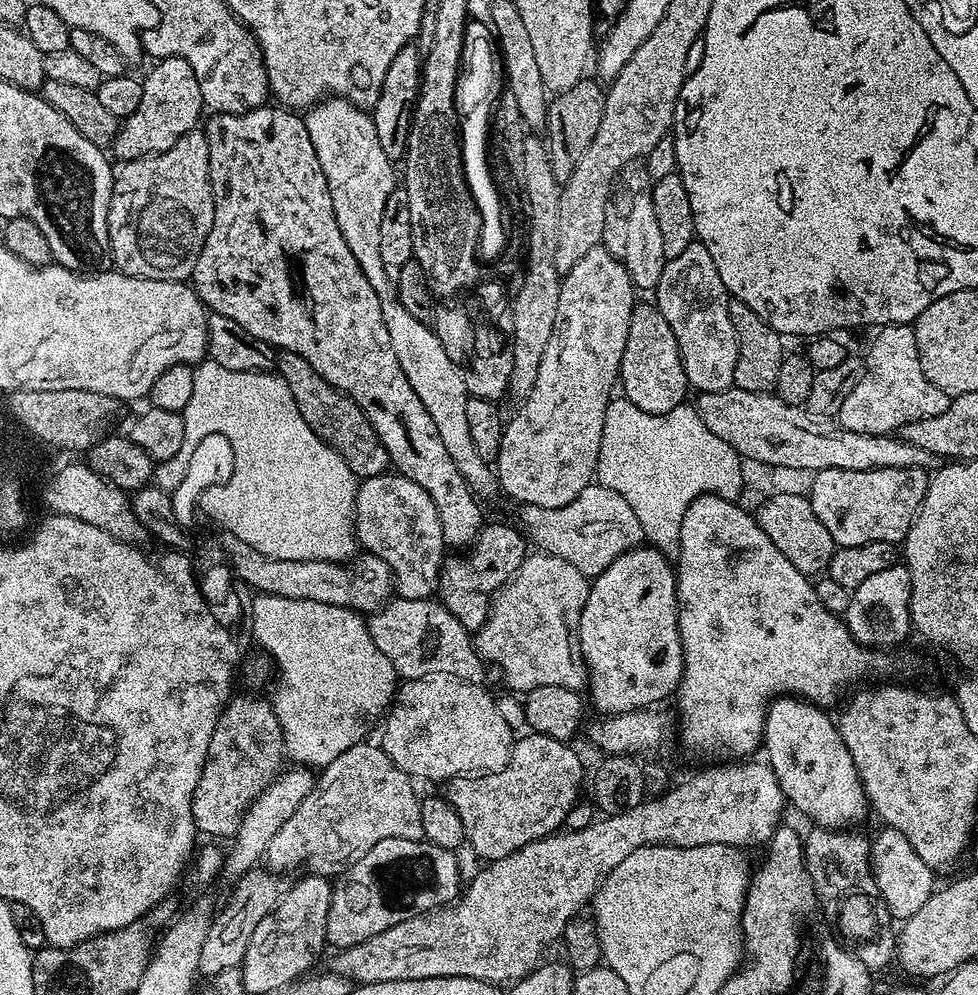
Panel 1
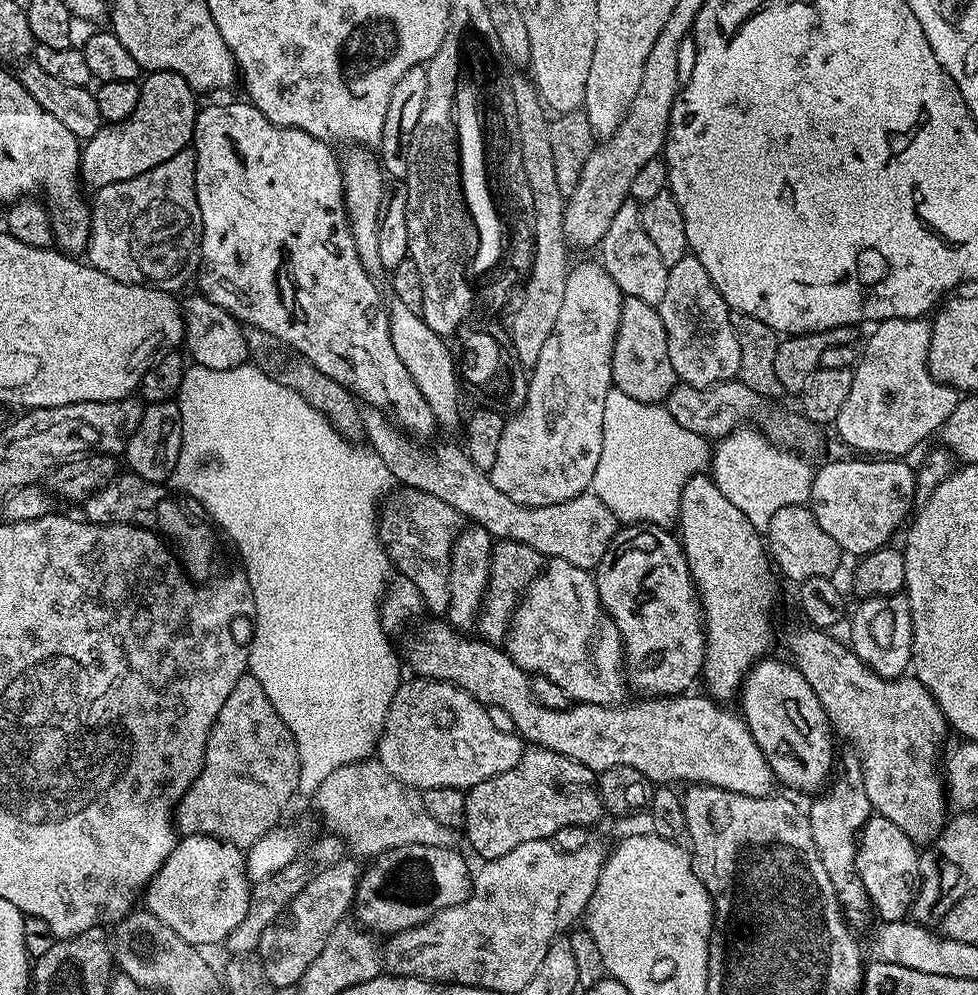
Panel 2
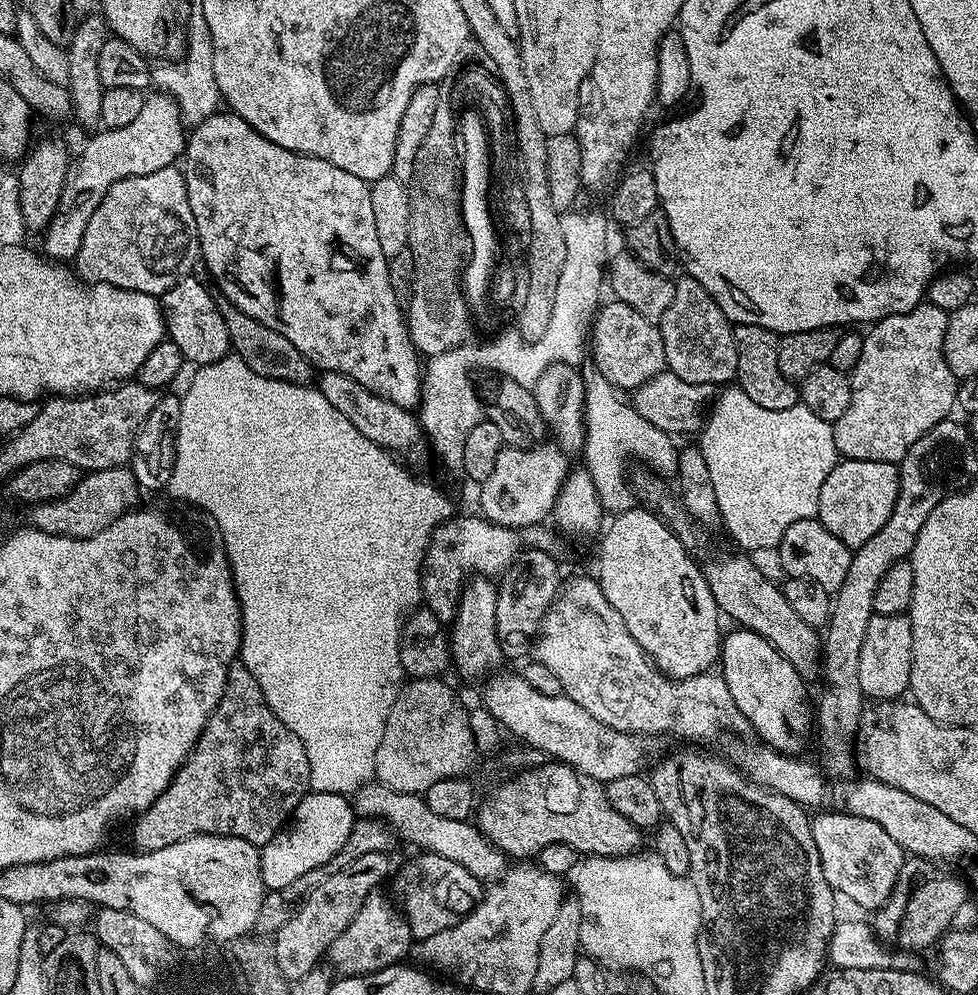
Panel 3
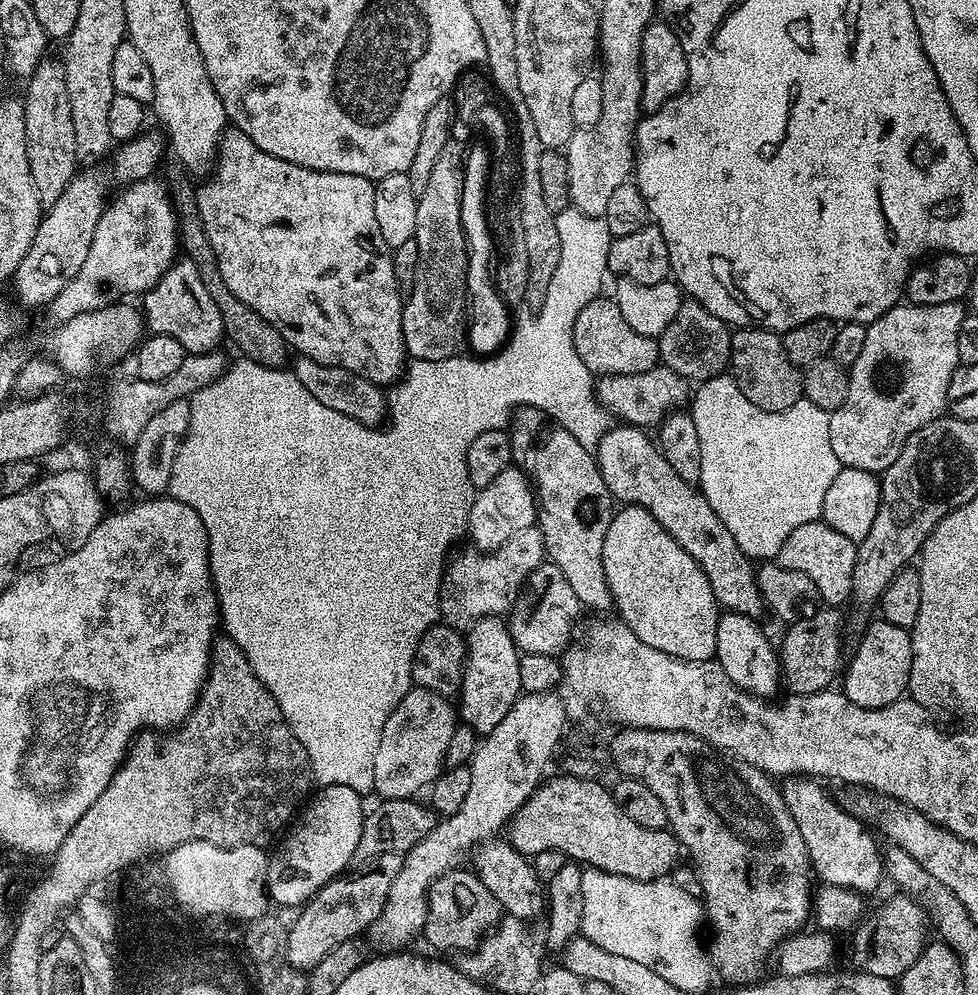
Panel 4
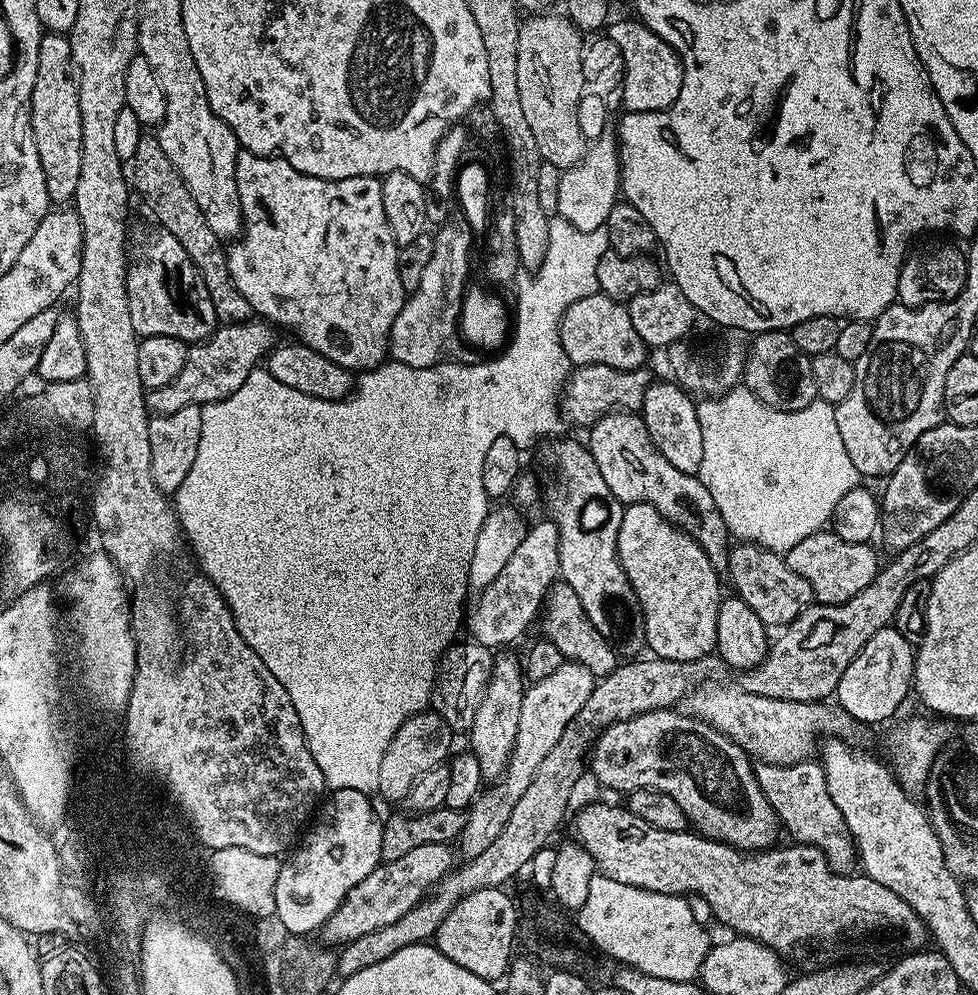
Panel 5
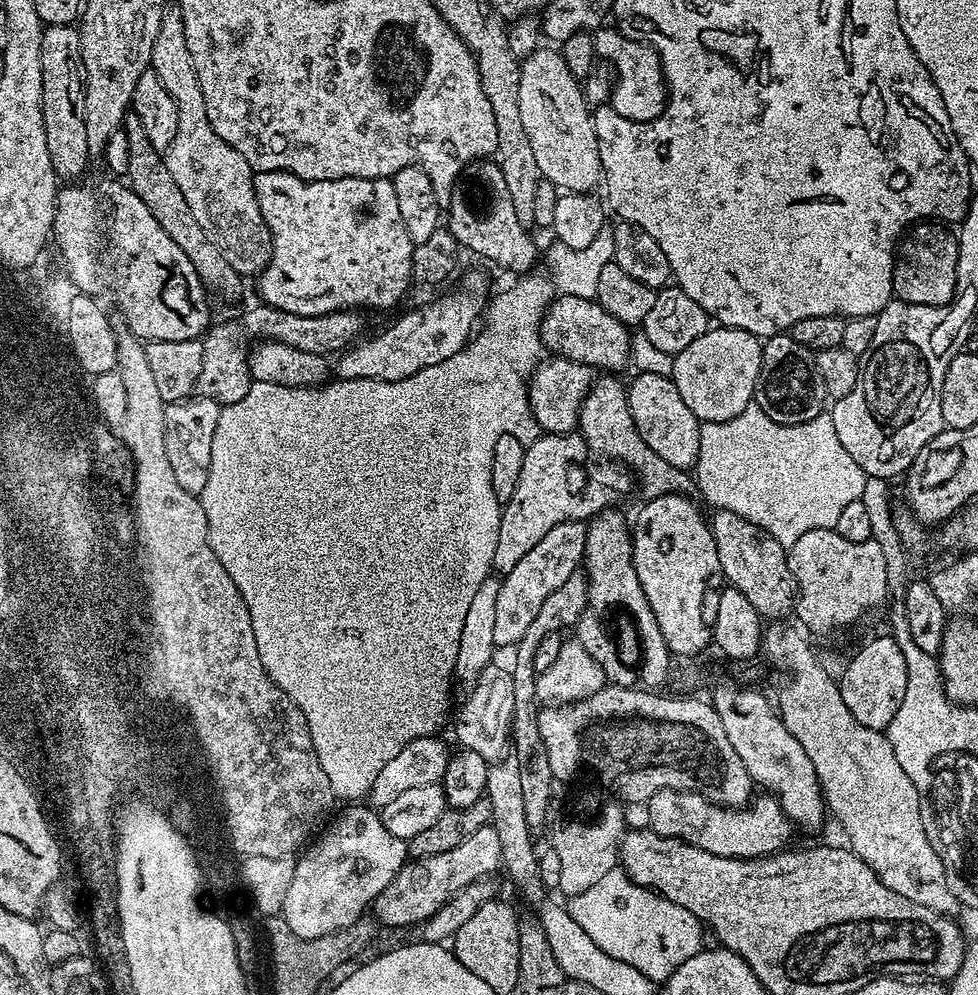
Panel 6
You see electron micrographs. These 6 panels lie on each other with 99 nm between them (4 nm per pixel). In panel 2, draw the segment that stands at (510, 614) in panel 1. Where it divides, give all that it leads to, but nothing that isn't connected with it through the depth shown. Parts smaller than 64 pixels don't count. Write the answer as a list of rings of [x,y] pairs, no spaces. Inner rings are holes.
[[[549,559],[516,606],[516,613],[512,616],[512,626],[508,630],[506,651],[523,672],[532,676],[545,676],[550,678],[550,682],[562,686],[562,690],[566,690],[569,701],[613,706],[625,703],[624,643],[620,640],[618,630],[612,625],[612,621],[606,618],[601,609],[596,577],[589,569],[570,566],[570,562],[565,560]]]

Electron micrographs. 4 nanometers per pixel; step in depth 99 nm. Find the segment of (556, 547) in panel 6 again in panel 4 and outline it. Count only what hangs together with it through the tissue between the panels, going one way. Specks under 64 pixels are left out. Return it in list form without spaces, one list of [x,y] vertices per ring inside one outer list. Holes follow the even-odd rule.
[[[533,526],[514,534],[514,538],[507,540],[496,552],[478,552],[469,550],[461,556],[453,555],[446,565],[444,581],[440,587],[440,614],[443,623],[457,630],[467,630],[478,620],[485,616],[503,617],[511,613],[513,604],[524,591],[524,584],[528,575],[537,568],[539,564],[545,563],[546,553],[544,550],[544,539],[539,527]]]

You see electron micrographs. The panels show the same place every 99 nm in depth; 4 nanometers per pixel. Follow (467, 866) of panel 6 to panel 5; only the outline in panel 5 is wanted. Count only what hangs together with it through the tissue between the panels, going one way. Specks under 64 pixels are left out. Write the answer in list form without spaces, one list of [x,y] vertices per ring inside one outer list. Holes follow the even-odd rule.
[[[448,844],[424,845],[397,860],[384,860],[362,882],[358,882],[358,886],[346,894],[342,906],[326,918],[323,928],[319,929],[319,939],[328,946],[343,946],[354,938],[362,938],[362,934],[370,934],[370,930],[398,922],[406,910],[425,899],[453,869],[450,849]]]

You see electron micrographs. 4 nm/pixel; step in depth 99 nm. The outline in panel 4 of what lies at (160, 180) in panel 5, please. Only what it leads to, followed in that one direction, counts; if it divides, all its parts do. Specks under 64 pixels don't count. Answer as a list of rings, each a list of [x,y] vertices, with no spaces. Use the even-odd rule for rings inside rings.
[[[180,176],[174,177],[172,184],[170,183],[170,199],[179,220],[182,252],[187,259],[194,262],[194,266],[200,271],[202,286],[206,286],[210,298],[214,298],[214,306],[218,306],[218,314],[222,314],[222,326],[227,343],[232,343],[240,351],[239,355],[243,359],[258,362],[258,366],[284,368],[287,365],[288,355],[290,355],[288,344],[282,338],[282,334],[278,334],[278,330],[274,330],[274,326],[270,326],[270,322],[262,318],[262,314],[250,310],[246,302],[234,298],[230,286],[222,282],[222,274],[214,258],[214,246],[210,246],[210,238],[206,238],[206,230],[202,226],[200,215],[196,213],[196,192],[183,180],[185,177]]]

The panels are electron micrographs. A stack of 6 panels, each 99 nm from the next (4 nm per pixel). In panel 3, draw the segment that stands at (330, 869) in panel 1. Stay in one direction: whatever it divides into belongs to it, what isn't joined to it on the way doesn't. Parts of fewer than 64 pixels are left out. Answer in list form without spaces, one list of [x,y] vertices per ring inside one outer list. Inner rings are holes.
[[[369,782],[355,793],[354,808],[361,817],[384,821],[399,839],[401,837],[418,846],[417,849],[458,862],[482,882],[499,879],[507,869],[508,862],[504,853],[493,846],[476,825],[471,821],[439,817],[417,793],[398,792],[379,782]]]

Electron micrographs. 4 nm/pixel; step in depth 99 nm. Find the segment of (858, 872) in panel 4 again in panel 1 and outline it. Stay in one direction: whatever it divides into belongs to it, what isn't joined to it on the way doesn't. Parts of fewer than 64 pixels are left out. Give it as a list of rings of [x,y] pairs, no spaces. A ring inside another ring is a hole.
[[[887,826],[881,827],[881,832],[877,834],[876,840],[870,844],[870,859],[872,861],[872,877],[874,882],[878,882],[878,890],[886,902],[888,912],[892,915],[893,921],[903,922],[914,918],[922,906],[932,896],[937,887],[934,877],[934,870],[918,858],[918,850],[910,846],[906,834],[902,830],[894,830]]]

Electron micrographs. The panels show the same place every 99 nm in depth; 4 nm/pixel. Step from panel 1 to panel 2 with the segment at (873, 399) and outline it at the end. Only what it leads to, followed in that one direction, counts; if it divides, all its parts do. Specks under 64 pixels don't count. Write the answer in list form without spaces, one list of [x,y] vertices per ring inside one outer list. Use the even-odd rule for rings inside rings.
[[[894,318],[893,320],[882,320],[875,325],[876,328],[868,336],[868,341],[864,344],[864,352],[859,353],[858,359],[852,368],[852,385],[850,386],[850,394],[846,397],[846,402],[842,406],[842,410],[838,414],[838,418],[834,421],[834,429],[840,435],[840,440],[844,444],[849,444],[854,448],[855,453],[871,454],[876,458],[904,458],[907,452],[912,452],[927,436],[935,437],[940,431],[940,427],[946,422],[946,418],[950,418],[950,414],[954,414],[954,406],[958,399],[958,393],[955,388],[946,386],[942,382],[938,382],[928,369],[928,351],[930,350],[930,334],[932,333],[931,323],[927,319],[917,318]]]

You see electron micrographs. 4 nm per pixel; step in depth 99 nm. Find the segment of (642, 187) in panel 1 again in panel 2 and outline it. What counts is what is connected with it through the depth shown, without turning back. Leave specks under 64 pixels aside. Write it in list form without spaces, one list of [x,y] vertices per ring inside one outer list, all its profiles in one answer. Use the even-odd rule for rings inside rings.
[[[625,202],[614,214],[614,219],[610,222],[610,230],[602,238],[598,246],[599,263],[614,278],[614,282],[620,287],[621,293],[630,298],[642,298],[642,302],[655,304],[662,302],[662,294],[666,294],[666,278],[668,277],[668,267],[662,258],[658,258],[658,250],[654,247],[654,242],[646,238],[646,230],[642,230],[640,221],[640,209],[635,203]]]

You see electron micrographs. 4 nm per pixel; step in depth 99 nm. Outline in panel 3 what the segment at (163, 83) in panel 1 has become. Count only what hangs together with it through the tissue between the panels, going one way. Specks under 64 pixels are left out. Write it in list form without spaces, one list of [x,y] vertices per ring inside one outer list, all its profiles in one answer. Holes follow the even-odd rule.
[[[159,90],[153,91],[153,93],[154,93],[153,96],[151,96],[151,94],[145,95],[144,105],[142,106],[142,110],[139,111],[138,115],[136,115],[136,117],[134,118],[134,122],[130,122],[130,126],[122,126],[121,128],[104,128],[103,130],[97,131],[95,134],[92,134],[92,135],[97,134],[97,136],[90,137],[89,140],[85,142],[84,149],[82,149],[81,152],[77,154],[77,156],[75,153],[74,159],[71,161],[71,163],[69,163],[69,166],[68,166],[68,173],[66,174],[66,182],[62,182],[62,198],[58,198],[58,210],[54,210],[54,218],[50,218],[50,226],[42,234],[42,240],[44,240],[44,248],[42,247],[42,252],[43,252],[43,255],[45,257],[47,257],[47,259],[49,261],[52,261],[52,262],[75,261],[76,255],[78,254],[78,250],[82,246],[82,234],[86,234],[86,222],[90,222],[90,214],[94,214],[94,210],[98,206],[98,202],[102,202],[102,198],[110,190],[110,186],[114,186],[114,182],[118,182],[122,178],[130,178],[131,176],[141,176],[142,174],[154,174],[154,170],[162,170],[163,168],[173,167],[173,165],[175,165],[177,163],[177,161],[179,161],[181,159],[182,153],[184,151],[184,145],[186,143],[186,121],[185,121],[184,117],[181,116],[180,111],[178,110],[178,106],[176,105],[176,103],[174,101],[172,101],[171,96],[169,96]]]

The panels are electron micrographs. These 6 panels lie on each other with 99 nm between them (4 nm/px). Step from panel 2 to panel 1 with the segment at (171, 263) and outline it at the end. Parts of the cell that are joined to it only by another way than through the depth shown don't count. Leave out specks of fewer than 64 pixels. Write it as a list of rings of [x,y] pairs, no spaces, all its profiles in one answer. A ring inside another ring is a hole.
[[[203,131],[188,132],[170,150],[123,161],[115,169],[107,247],[115,271],[138,278],[187,281],[213,226],[210,146]]]

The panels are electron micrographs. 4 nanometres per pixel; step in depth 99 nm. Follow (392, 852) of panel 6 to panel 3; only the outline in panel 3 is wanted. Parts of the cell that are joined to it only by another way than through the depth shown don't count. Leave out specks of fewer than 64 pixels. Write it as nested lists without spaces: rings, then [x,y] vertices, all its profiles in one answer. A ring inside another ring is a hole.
[[[309,790],[298,802],[287,824],[260,848],[260,869],[265,889],[279,890],[290,886],[302,874],[330,862],[346,844],[351,828],[358,819],[354,804],[343,792]]]

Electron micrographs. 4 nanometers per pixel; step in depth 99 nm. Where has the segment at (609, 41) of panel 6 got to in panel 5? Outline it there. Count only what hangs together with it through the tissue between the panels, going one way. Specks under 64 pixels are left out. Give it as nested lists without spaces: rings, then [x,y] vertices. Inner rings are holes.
[[[638,20],[613,21],[606,30],[606,36],[620,46],[624,58],[625,76],[621,89],[621,103],[634,113],[664,112],[678,98],[682,90],[684,64],[676,48],[654,34]]]

